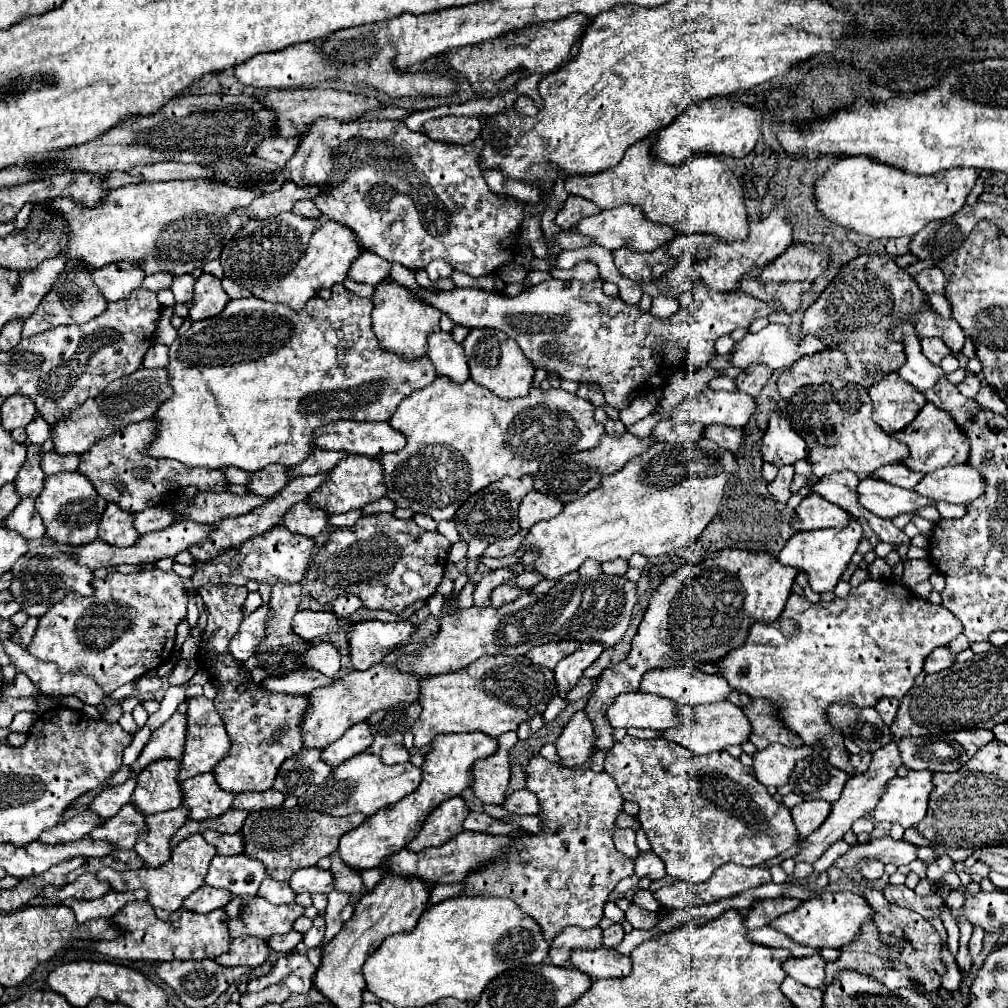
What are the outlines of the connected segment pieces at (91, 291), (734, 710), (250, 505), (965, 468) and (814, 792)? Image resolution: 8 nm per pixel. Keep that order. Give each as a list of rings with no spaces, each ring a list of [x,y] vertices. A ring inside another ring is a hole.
[[[67,258],[65,272],[55,280],[51,292],[41,300],[41,304],[37,306],[33,316],[29,316],[25,320],[23,338],[33,336],[33,334],[41,334],[41,332],[45,332],[49,328],[55,328],[59,324],[83,324],[83,322],[89,322],[91,318],[105,312],[107,304],[109,302],[105,300],[105,296],[97,290],[95,282],[91,280],[91,266],[87,266],[83,260]]]
[[[731,702],[721,704],[701,704],[701,706],[681,706],[681,724],[677,728],[669,728],[663,732],[665,740],[677,742],[685,748],[689,748],[695,754],[711,754],[717,750],[725,750],[729,746],[737,746],[749,740],[751,736],[751,724],[743,710]],[[693,716],[693,720],[691,720]]]
[[[197,492],[193,506],[187,510],[187,518],[195,522],[205,522],[205,524],[217,524],[225,518],[235,518],[251,512],[253,508],[259,508],[267,502],[265,496],[257,494],[231,494],[231,492]]]
[[[969,464],[945,466],[923,476],[915,486],[921,496],[933,500],[945,500],[951,504],[969,504],[979,498],[987,488],[987,482],[979,470]]]
[[[823,756],[801,760],[789,776],[789,786],[803,800],[837,802],[849,774],[831,766]]]

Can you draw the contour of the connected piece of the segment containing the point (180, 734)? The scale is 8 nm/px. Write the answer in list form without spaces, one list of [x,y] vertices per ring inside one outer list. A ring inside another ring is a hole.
[[[175,712],[161,728],[157,728],[151,734],[151,740],[143,748],[137,762],[131,766],[133,772],[141,772],[145,766],[149,766],[155,760],[161,758],[175,758],[181,760],[187,740],[187,714]]]

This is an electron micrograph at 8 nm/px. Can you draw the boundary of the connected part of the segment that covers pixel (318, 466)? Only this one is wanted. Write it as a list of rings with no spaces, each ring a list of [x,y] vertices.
[[[313,450],[301,464],[297,464],[291,470],[291,476],[305,476],[305,474],[319,474],[319,472],[329,472],[337,466],[339,460],[349,456],[347,452],[333,452],[333,450]]]

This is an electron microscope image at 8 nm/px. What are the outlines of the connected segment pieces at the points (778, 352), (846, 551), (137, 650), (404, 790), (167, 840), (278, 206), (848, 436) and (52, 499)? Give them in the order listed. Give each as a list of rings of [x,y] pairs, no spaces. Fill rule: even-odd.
[[[769,324],[765,326],[761,332],[755,334],[747,334],[741,342],[737,342],[735,352],[731,354],[731,366],[739,366],[739,368],[747,368],[751,364],[767,364],[769,368],[775,370],[783,370],[789,368],[793,362],[797,362],[803,356],[813,356],[815,352],[821,352],[823,348],[835,348],[837,342],[829,342],[825,338],[819,338],[815,334],[807,334],[807,336],[791,336],[789,326],[783,324]]]
[[[851,520],[849,526],[843,530],[831,528],[831,530],[797,532],[797,536],[791,536],[789,544],[785,544],[785,548],[781,550],[779,562],[803,572],[807,576],[813,592],[817,592],[817,594],[831,592],[837,586],[837,582],[841,580],[841,574],[847,570],[847,564],[851,562],[851,556],[855,554],[861,538],[863,538],[863,530],[857,520]]]
[[[157,568],[131,574],[109,572],[103,580],[93,580],[93,588],[95,592],[89,598],[71,592],[71,596],[65,596],[49,608],[49,612],[39,618],[29,652],[39,660],[55,662],[61,672],[85,672],[87,676],[93,676],[105,692],[113,692],[129,680],[139,678],[169,660],[175,648],[175,628],[187,614],[187,590],[183,580],[173,570],[163,572]]]
[[[361,752],[345,760],[345,764],[341,764],[337,772],[333,772],[333,776],[325,784],[321,784],[321,788],[309,788],[309,792],[299,798],[299,806],[331,816],[349,816],[353,812],[363,812],[371,816],[377,810],[395,804],[407,794],[411,794],[421,784],[421,774],[421,768],[413,766],[411,762],[387,766],[381,762],[381,756]]]
[[[185,806],[173,808],[169,812],[151,814],[147,820],[149,834],[135,844],[135,852],[147,862],[147,866],[165,864],[173,852],[171,846],[173,832],[177,832],[187,820],[189,820],[189,808]]]
[[[287,180],[279,190],[255,198],[251,206],[245,208],[245,214],[255,218],[273,218],[281,212],[289,212],[297,200],[313,200],[319,194],[323,194],[323,188],[297,186],[293,180]]]
[[[841,380],[811,384],[799,390],[789,404],[781,402],[781,408],[789,410],[797,430],[801,426],[801,436],[805,436],[811,448],[809,460],[813,462],[813,474],[819,478],[831,472],[851,470],[863,480],[881,466],[901,464],[905,458],[909,458],[909,446],[873,422],[873,402],[867,388],[861,388],[859,384]]]
[[[59,472],[59,474],[47,476],[45,488],[35,500],[35,506],[43,518],[49,538],[57,542],[67,542],[73,546],[83,546],[97,538],[99,522],[105,512],[107,500],[99,496],[95,486],[81,472]]]

